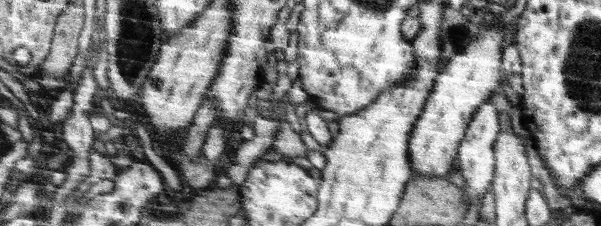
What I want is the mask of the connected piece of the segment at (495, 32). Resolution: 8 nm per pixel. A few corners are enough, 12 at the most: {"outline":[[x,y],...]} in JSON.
{"outline":[[502,25],[440,68],[411,130],[414,174],[447,177],[502,86]]}

